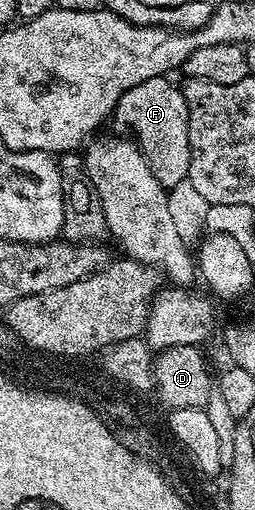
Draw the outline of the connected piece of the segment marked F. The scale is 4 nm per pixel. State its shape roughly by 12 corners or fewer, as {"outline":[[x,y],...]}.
{"outline":[[170,77],[120,96],[132,130],[164,188],[187,178],[189,104]]}

